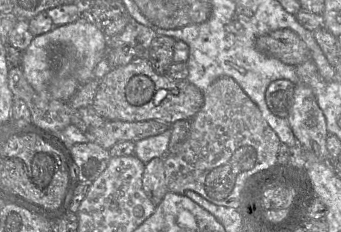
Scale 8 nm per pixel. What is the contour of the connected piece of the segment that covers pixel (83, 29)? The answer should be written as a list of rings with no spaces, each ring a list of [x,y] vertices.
[[[82,16],[73,23],[56,26],[47,33],[34,36],[29,47],[23,51],[21,68],[26,80],[41,96],[68,102],[80,86],[94,78],[94,69],[106,57],[107,51],[107,38],[102,26]]]

